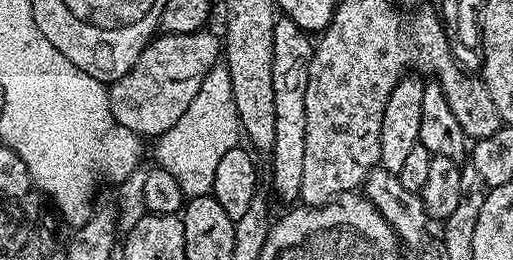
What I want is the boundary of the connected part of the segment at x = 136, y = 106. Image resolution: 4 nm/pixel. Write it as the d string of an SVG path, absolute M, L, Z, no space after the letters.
M207 32L163 33L148 43L137 63L109 89L111 114L121 127L129 127L144 139L157 139L185 115L185 107L201 89L201 79L221 57L220 38Z

